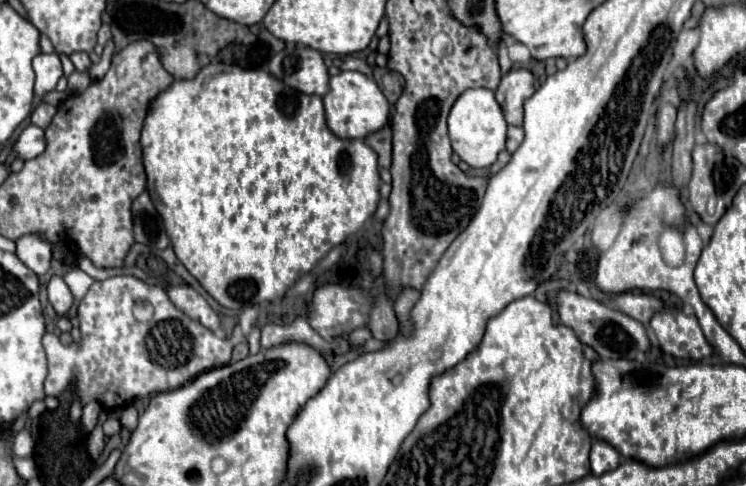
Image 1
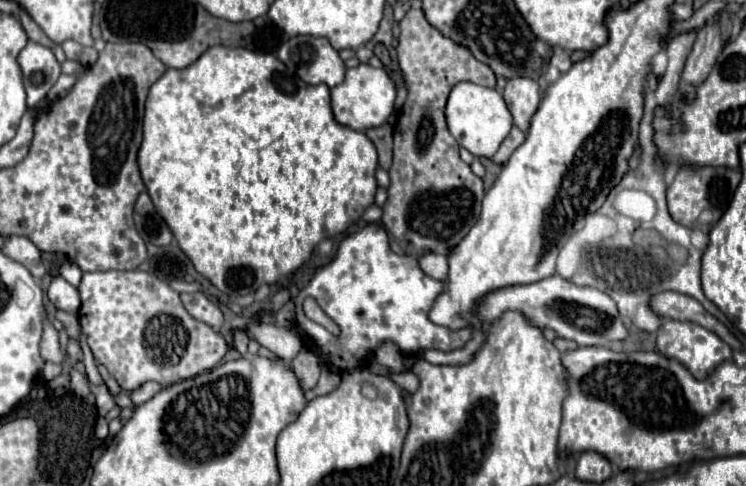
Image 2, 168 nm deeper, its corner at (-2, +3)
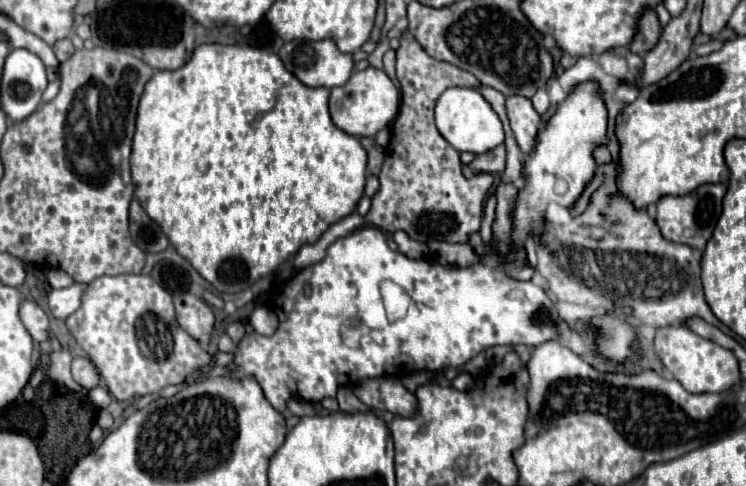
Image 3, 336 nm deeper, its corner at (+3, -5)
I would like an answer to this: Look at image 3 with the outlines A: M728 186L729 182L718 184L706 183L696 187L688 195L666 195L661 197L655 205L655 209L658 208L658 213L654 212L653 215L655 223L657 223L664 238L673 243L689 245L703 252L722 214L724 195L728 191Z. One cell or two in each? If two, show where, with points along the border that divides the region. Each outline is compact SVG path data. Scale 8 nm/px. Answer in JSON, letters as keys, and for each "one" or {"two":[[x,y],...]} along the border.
{"A":"one"}

